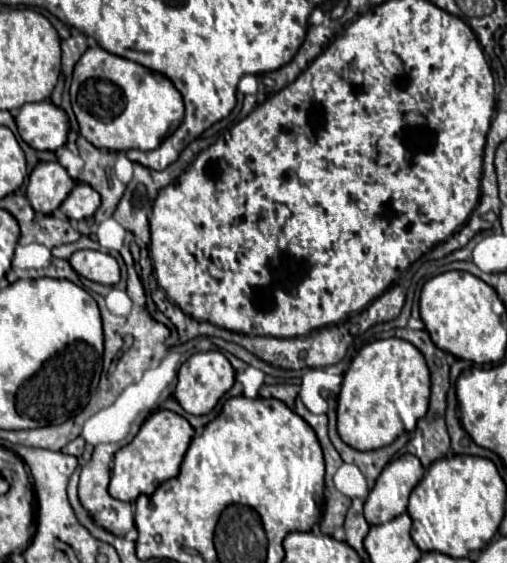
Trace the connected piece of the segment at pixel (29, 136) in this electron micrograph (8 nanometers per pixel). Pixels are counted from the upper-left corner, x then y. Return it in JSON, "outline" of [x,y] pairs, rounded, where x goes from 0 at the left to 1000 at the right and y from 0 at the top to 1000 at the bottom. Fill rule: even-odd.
{"outline":[[[61,181],[37,192],[34,202],[37,242],[65,266],[101,266],[132,252],[132,202],[105,181]]]}

